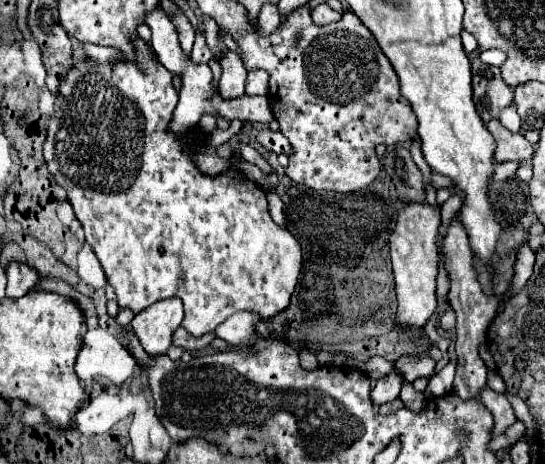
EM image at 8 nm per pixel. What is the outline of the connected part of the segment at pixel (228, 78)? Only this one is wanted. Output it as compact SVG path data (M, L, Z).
M227 51L221 59L221 67L223 67L223 75L219 81L219 93L223 99L235 99L243 95L245 89L245 77L247 77L247 69L241 61L241 57L233 51Z

